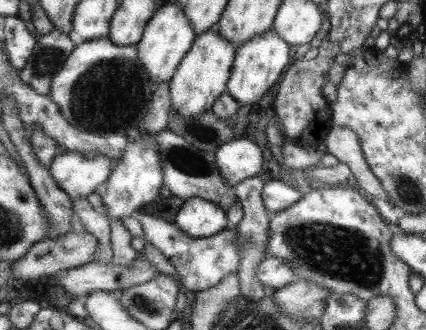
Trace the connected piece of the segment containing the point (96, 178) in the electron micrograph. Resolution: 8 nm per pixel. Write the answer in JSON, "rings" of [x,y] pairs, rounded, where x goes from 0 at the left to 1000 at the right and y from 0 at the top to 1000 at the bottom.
{"rings":[[[148,455],[122,482],[115,527],[169,612],[185,600],[202,603],[204,588],[242,558],[261,524],[263,497],[251,473],[209,473]]]}

